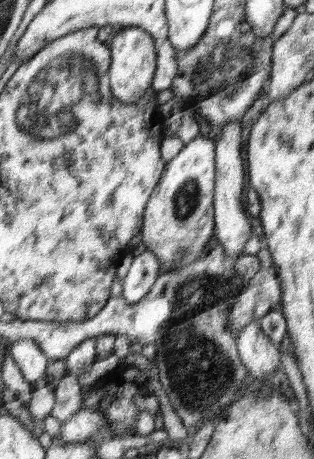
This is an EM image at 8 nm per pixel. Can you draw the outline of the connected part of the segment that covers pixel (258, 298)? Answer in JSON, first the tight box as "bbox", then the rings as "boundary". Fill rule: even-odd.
{"bbox":[227,265,281,334],"boundary":[[[275,265],[260,268],[243,286],[237,302],[231,306],[227,328],[231,334],[246,327],[253,319],[268,314],[273,303],[279,302],[281,287]]]}

